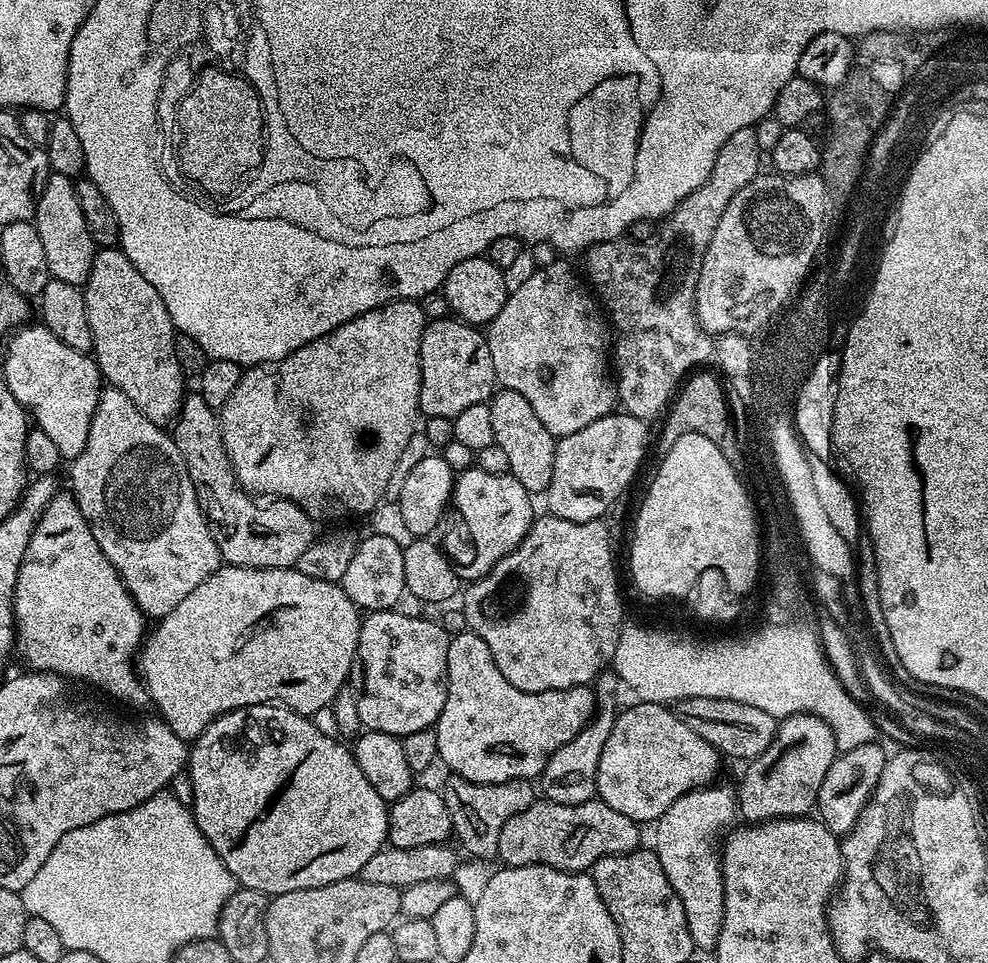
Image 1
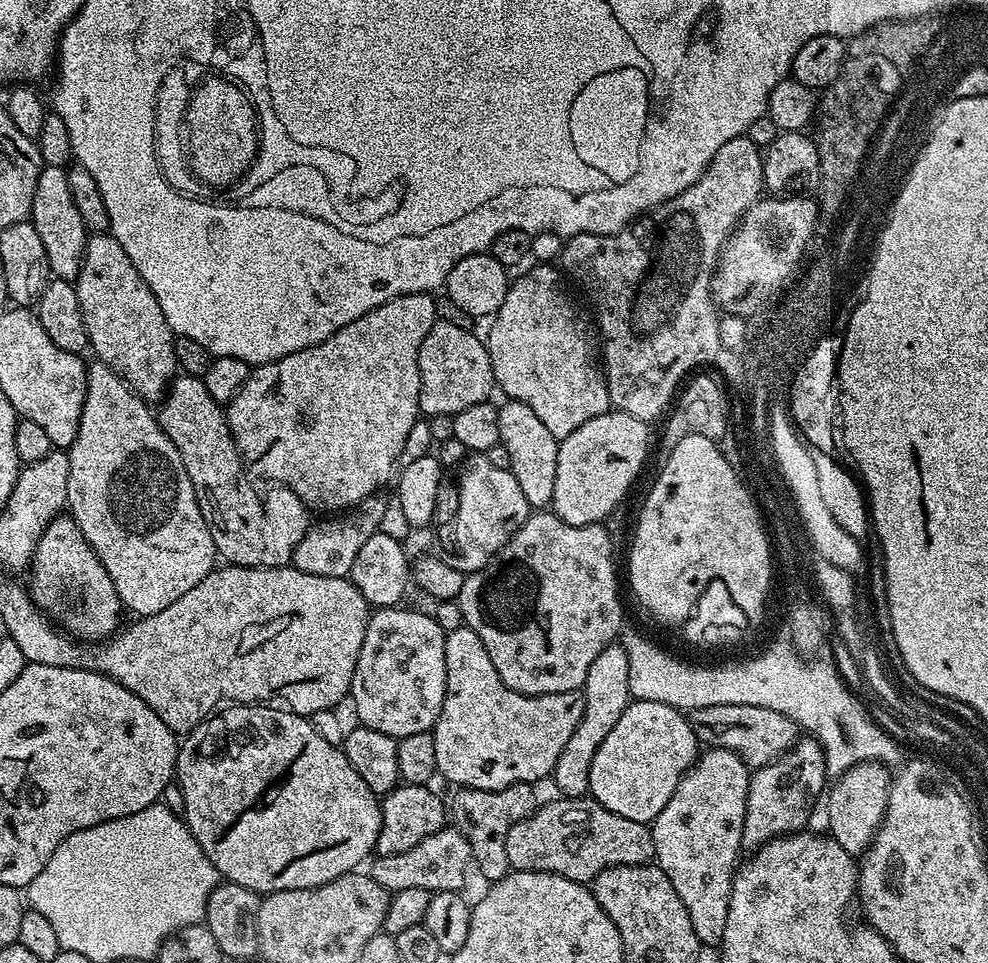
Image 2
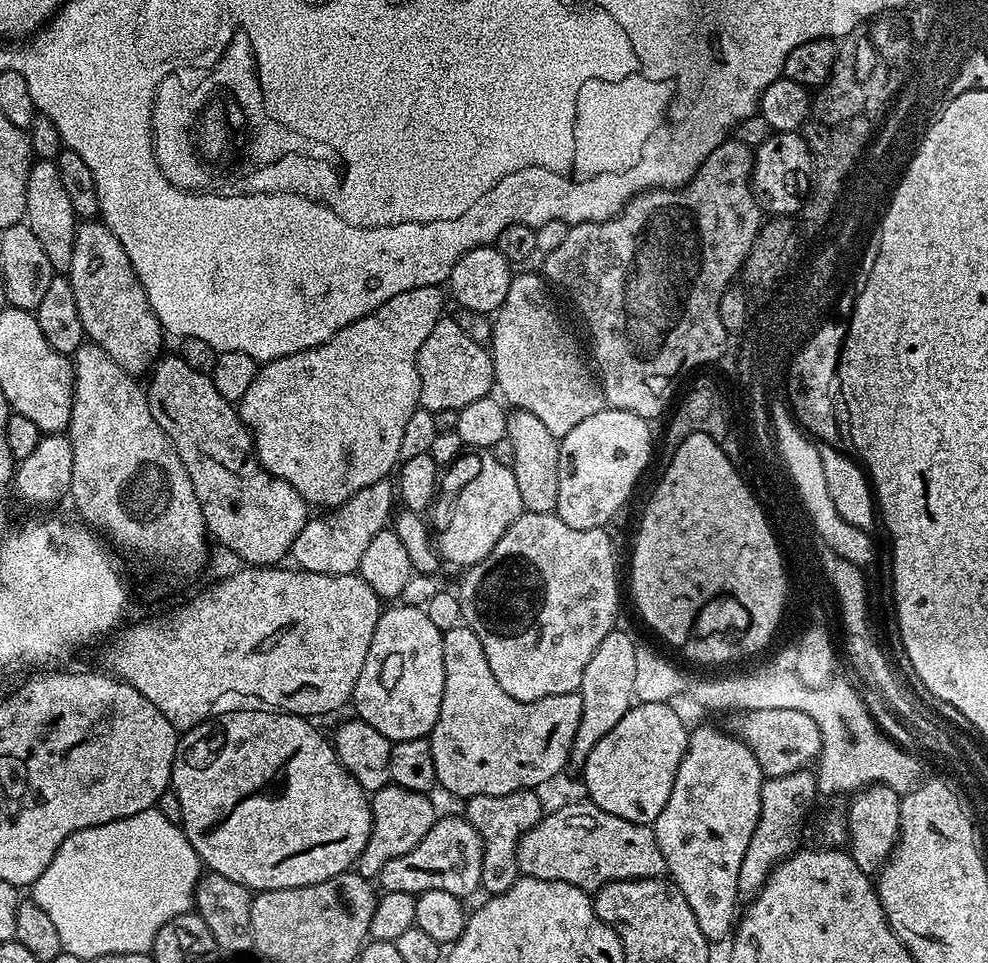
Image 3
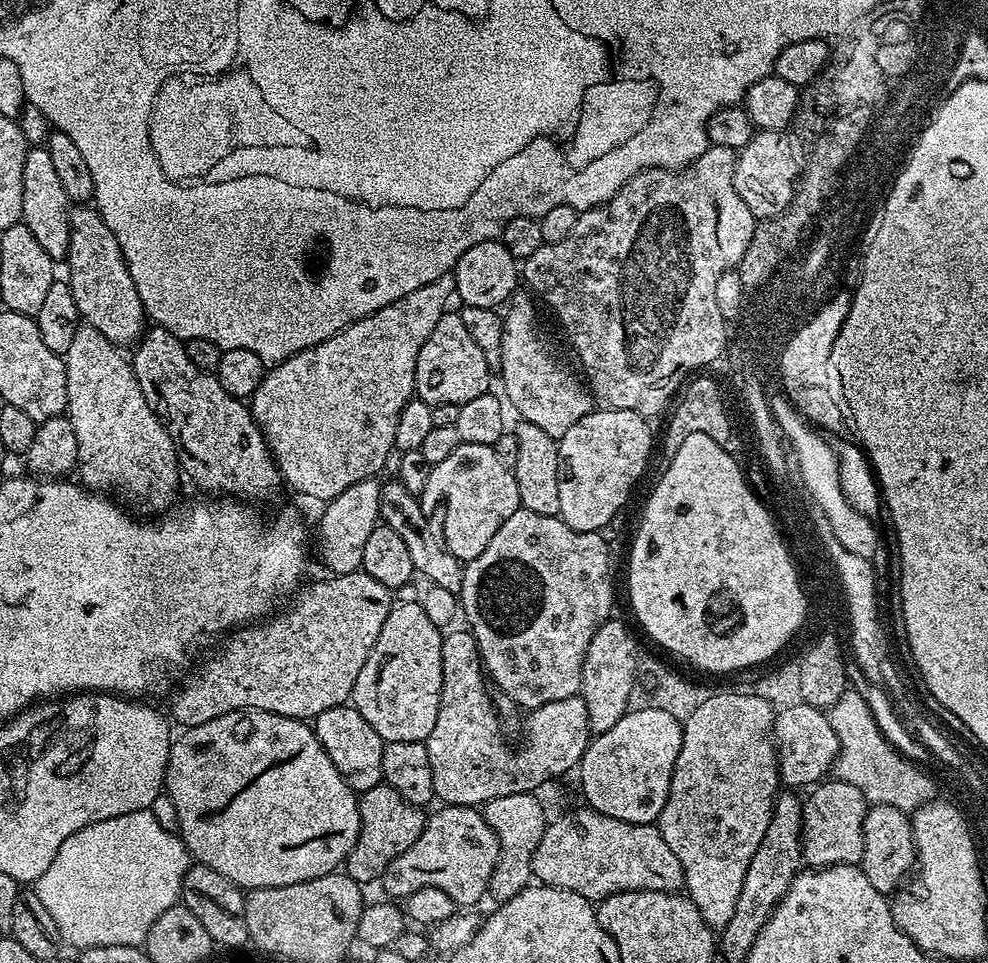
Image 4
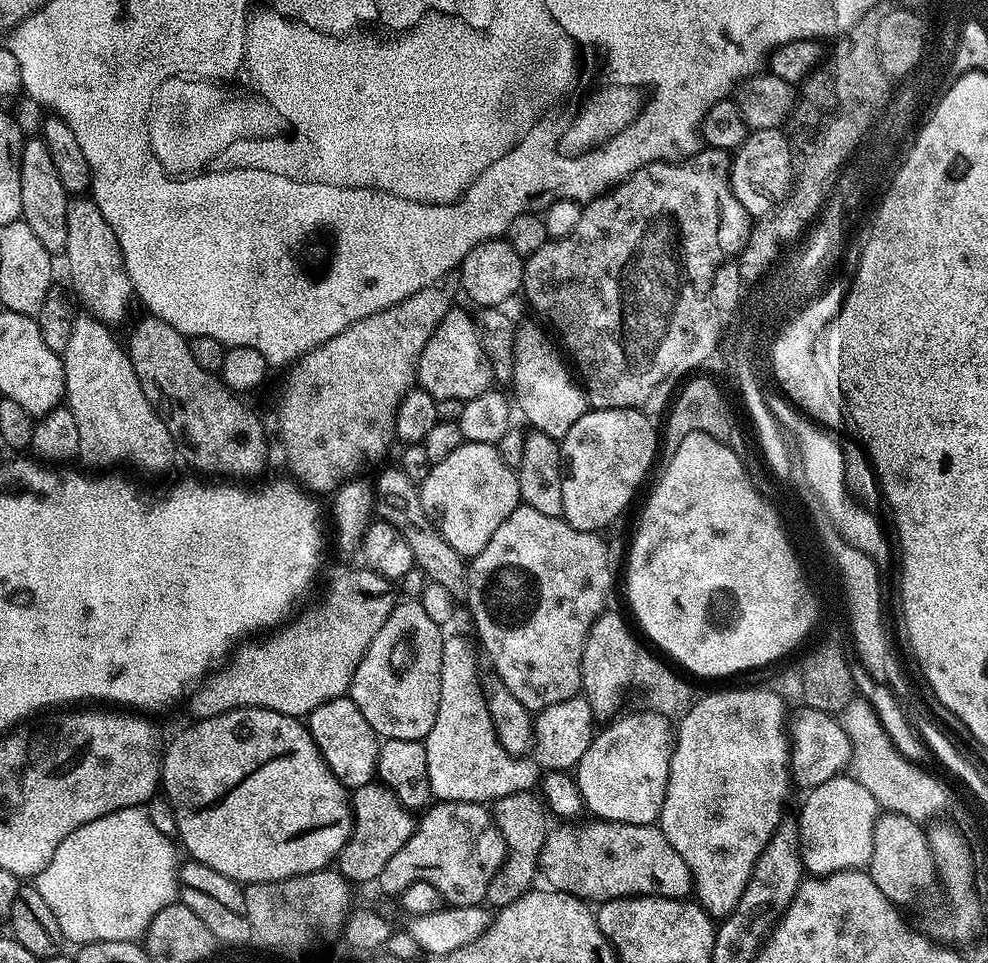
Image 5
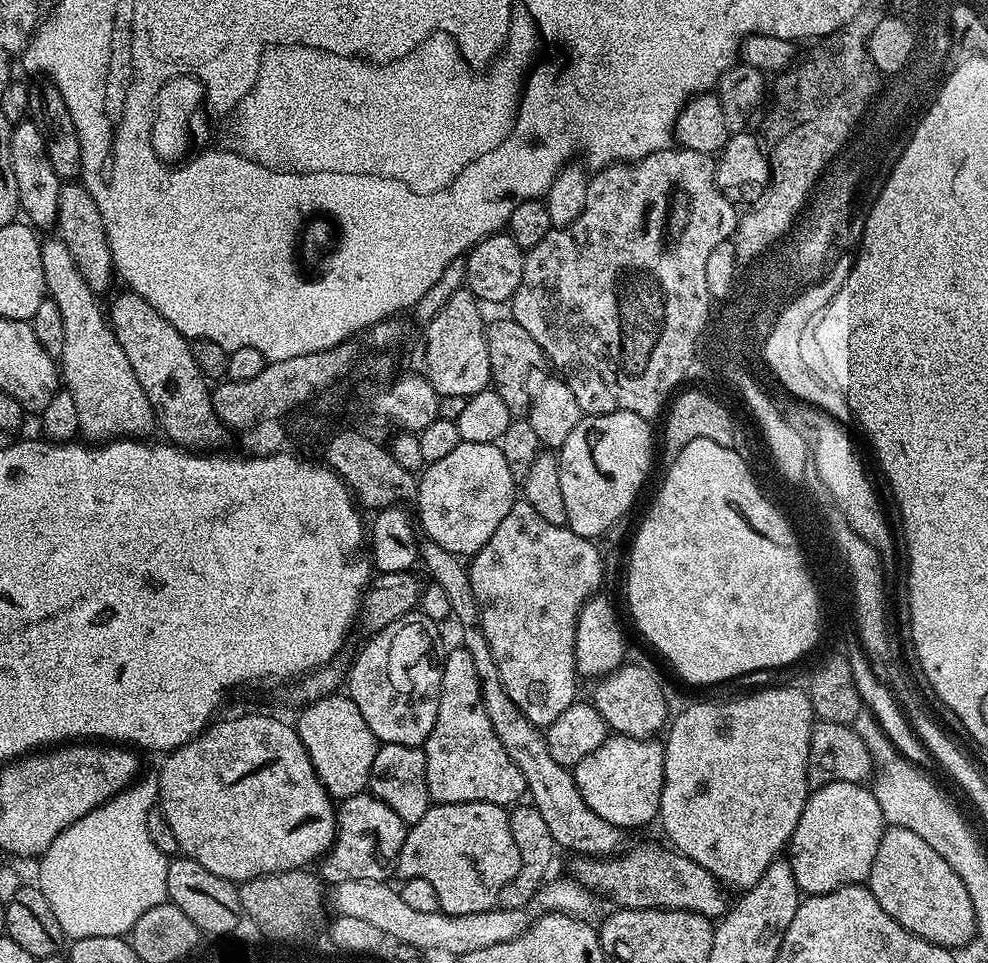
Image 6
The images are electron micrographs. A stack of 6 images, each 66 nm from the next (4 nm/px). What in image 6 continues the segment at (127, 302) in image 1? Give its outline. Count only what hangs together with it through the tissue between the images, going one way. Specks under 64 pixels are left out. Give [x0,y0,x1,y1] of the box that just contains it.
[54,183,114,294]

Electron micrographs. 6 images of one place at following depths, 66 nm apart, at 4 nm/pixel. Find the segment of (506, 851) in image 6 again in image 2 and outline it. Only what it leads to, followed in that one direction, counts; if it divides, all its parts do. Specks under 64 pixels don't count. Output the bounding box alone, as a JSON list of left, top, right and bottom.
[370,826,473,894]

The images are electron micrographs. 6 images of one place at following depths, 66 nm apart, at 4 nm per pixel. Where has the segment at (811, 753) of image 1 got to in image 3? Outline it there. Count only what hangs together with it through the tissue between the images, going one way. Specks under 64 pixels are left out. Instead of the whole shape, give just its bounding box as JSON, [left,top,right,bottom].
[738,770,818,902]

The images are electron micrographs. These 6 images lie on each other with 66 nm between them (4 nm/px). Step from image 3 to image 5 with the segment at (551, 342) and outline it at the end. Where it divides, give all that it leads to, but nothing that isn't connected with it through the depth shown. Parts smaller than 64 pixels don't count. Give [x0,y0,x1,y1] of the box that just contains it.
[510,339,590,442]

